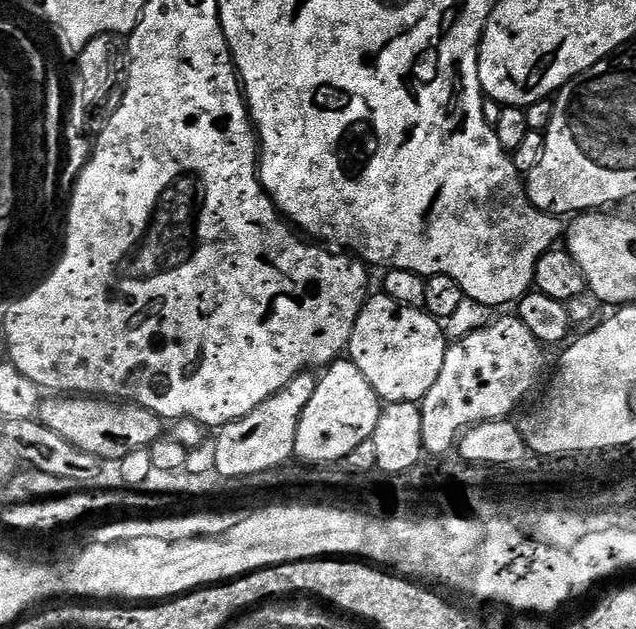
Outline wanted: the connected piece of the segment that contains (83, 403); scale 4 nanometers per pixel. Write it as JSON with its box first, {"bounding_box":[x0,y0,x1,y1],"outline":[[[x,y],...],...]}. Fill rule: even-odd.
{"bounding_box":[39,394,167,462],"outline":[[[57,394],[41,401],[39,419],[55,434],[67,438],[71,446],[95,454],[102,462],[120,462],[132,451],[148,449],[167,428],[166,421],[138,404],[114,402],[109,398],[90,398],[84,394]]]}

